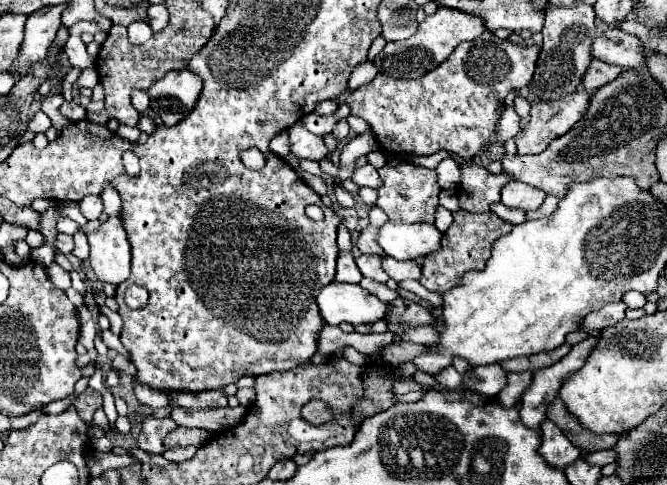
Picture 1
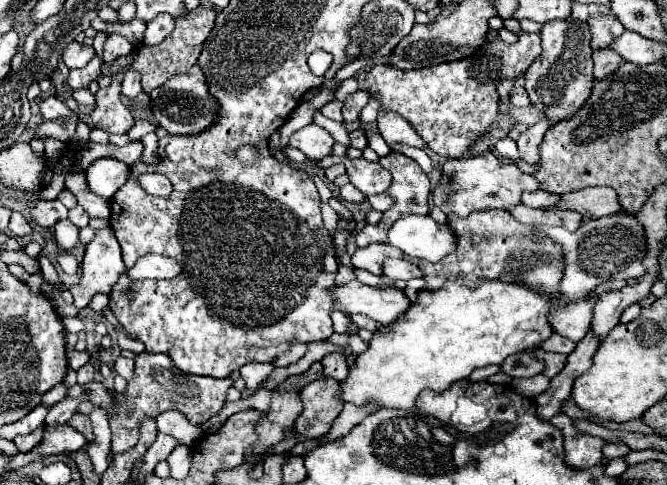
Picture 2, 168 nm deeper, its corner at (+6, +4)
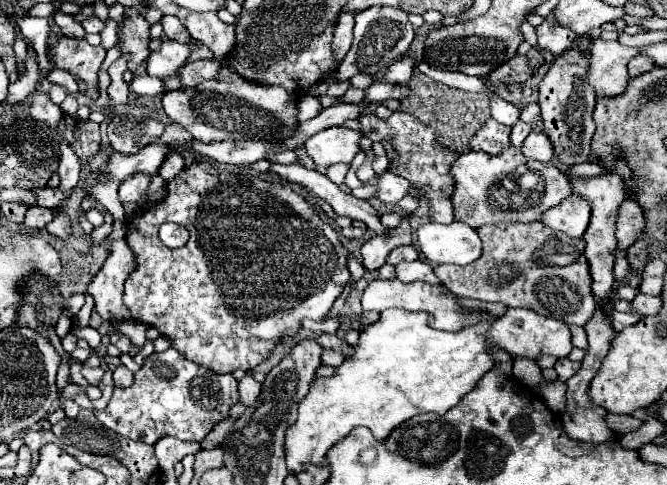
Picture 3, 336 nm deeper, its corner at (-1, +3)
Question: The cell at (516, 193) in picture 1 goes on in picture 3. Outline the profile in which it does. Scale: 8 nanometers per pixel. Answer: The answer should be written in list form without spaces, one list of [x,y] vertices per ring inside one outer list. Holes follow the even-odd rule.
[[[601,174],[601,176],[589,176],[589,178],[571,178],[571,194],[587,200],[591,204],[591,222],[583,234],[583,240],[587,242],[585,246],[585,257],[590,266],[591,290],[597,300],[597,304],[609,304],[605,306],[605,312],[611,316],[613,306],[611,306],[611,290],[613,290],[613,258],[609,258],[609,250],[617,246],[615,238],[615,214],[619,202],[625,200],[625,190],[621,190],[621,178],[613,178],[613,174]]]

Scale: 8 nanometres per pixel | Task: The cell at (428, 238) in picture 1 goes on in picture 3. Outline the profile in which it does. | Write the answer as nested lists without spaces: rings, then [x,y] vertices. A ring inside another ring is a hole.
[[[425,222],[417,230],[417,244],[419,252],[433,266],[443,262],[465,266],[481,256],[481,240],[477,232],[461,222]]]

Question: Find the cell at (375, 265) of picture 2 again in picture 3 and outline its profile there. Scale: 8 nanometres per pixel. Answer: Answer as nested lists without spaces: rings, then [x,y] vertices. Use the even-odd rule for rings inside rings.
[[[399,246],[395,248],[389,256],[387,256],[387,264],[399,264],[403,260],[417,260],[419,258],[419,252],[415,250],[415,246]]]

